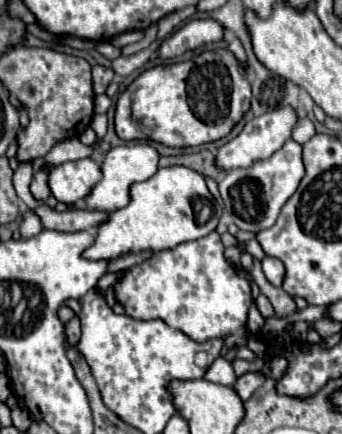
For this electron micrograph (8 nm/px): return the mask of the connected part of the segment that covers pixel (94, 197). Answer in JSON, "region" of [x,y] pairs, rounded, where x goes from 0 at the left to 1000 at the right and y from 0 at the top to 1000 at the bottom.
{"region":[[[360,334],[360,339],[330,339],[313,348],[301,376],[295,376],[301,412],[272,426],[266,445],[249,454],[249,482],[260,486],[336,486],[348,477],[371,472],[377,459],[377,431],[401,417],[436,412],[459,394],[459,348],[442,334]]]}

